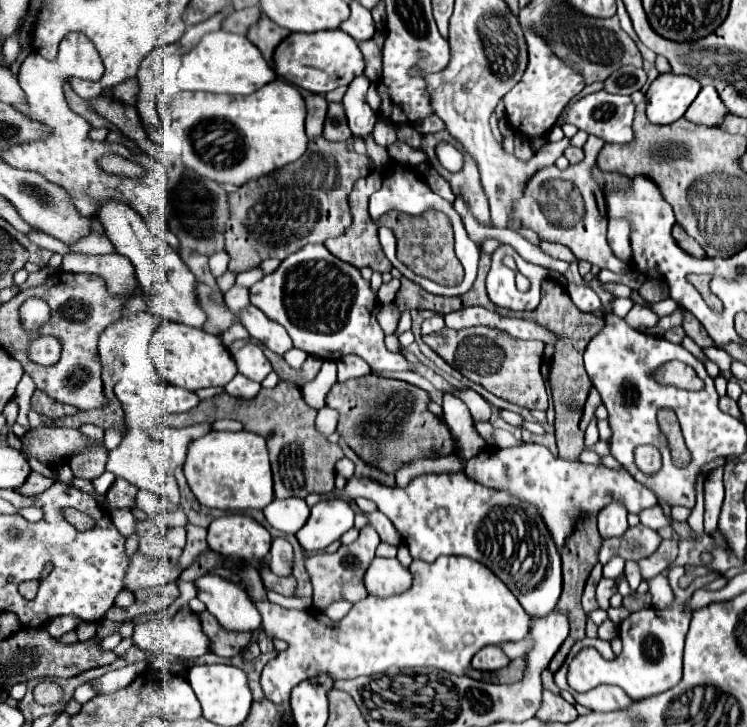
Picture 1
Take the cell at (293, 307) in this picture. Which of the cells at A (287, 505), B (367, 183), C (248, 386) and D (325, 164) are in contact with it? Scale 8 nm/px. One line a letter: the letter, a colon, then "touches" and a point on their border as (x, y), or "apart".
A: apart
B: touches (340, 258)
C: apart
D: touches (302, 248)

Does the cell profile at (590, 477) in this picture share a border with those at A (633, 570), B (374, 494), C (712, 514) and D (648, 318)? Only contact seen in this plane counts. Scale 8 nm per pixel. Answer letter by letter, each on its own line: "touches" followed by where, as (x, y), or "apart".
A: apart
B: touches (479, 482)
C: apart
D: apart

